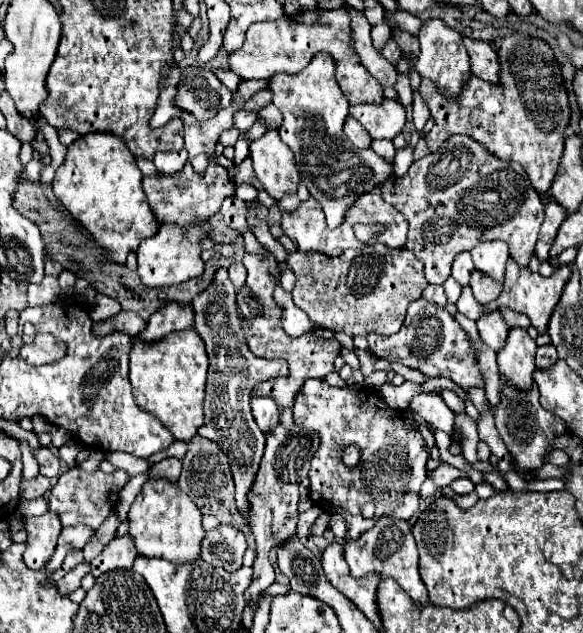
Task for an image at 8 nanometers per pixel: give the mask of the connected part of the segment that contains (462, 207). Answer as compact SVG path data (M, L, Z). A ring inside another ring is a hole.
M453 135L435 153L429 153L427 157L415 161L407 175L391 175L383 183L383 199L395 205L407 217L409 235L405 247L411 249L417 259L423 261L425 277L433 285L445 283L457 253L471 251L481 241L505 241L517 265L527 267L535 253L535 241L545 217L545 205L541 203L539 193L531 187L523 165L495 159L495 155L491 155L481 143L475 143L475 139L471 139L469 135Z

